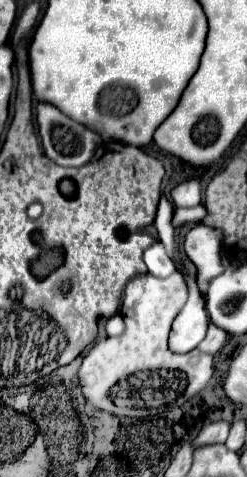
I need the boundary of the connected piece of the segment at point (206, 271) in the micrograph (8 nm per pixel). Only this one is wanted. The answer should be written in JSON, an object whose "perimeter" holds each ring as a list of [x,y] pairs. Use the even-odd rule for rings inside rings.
{"perimeter":[[[195,224],[185,236],[185,252],[197,266],[197,282],[205,294],[207,280],[219,276],[223,266],[223,230]]]}

